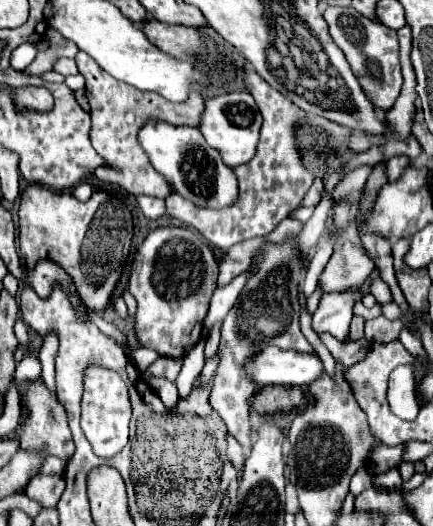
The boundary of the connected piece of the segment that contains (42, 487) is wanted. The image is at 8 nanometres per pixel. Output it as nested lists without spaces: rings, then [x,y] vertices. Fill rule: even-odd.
[[[51,474],[51,476],[35,476],[29,484],[25,494],[41,504],[47,506],[57,506],[61,494],[65,490],[65,480],[61,474]]]

